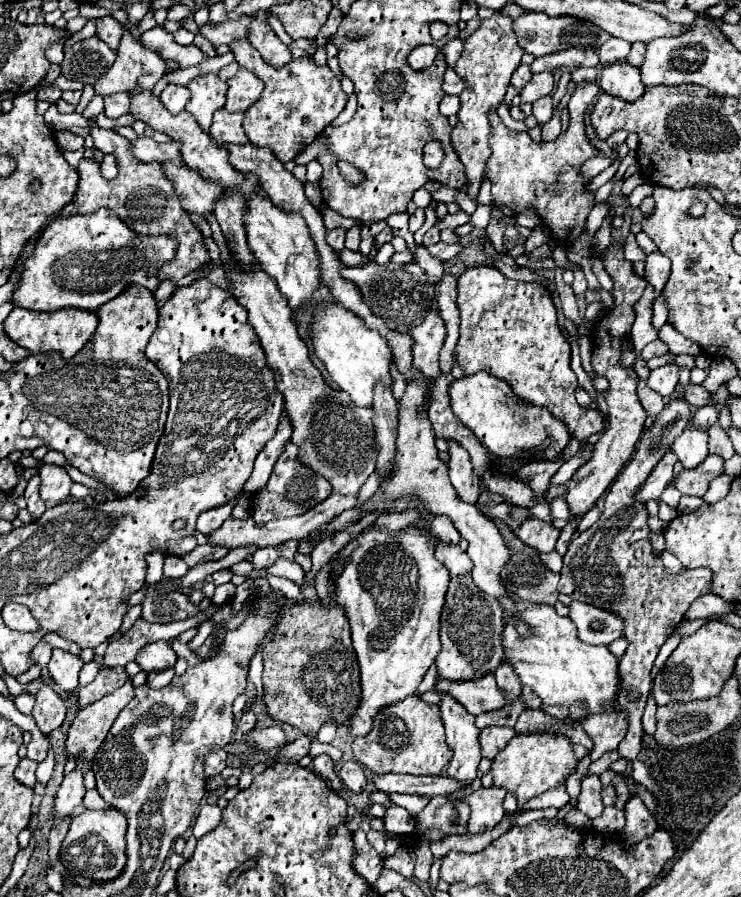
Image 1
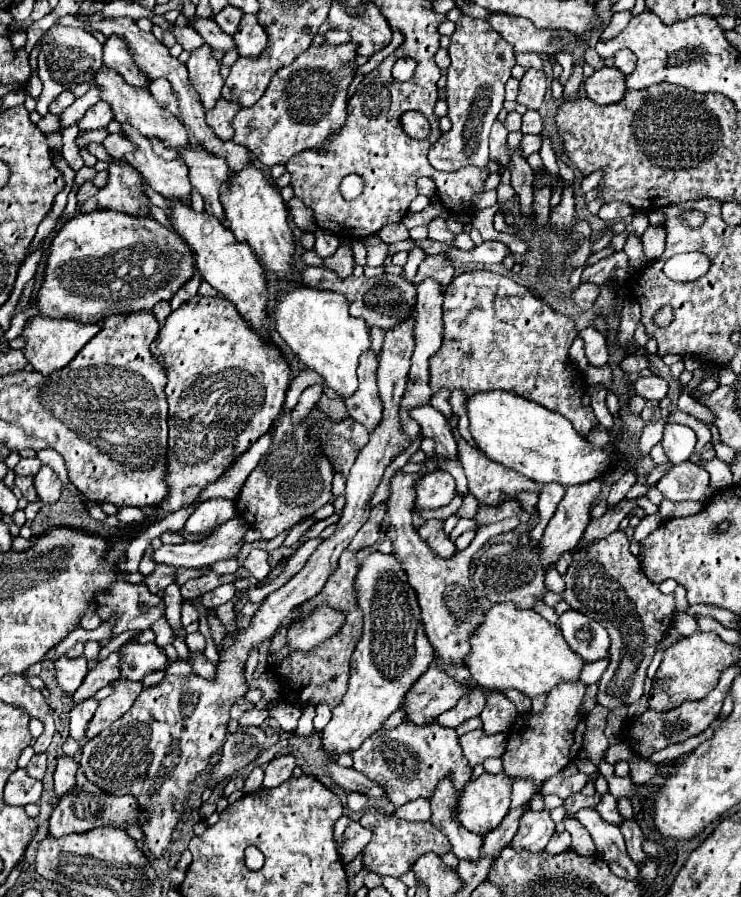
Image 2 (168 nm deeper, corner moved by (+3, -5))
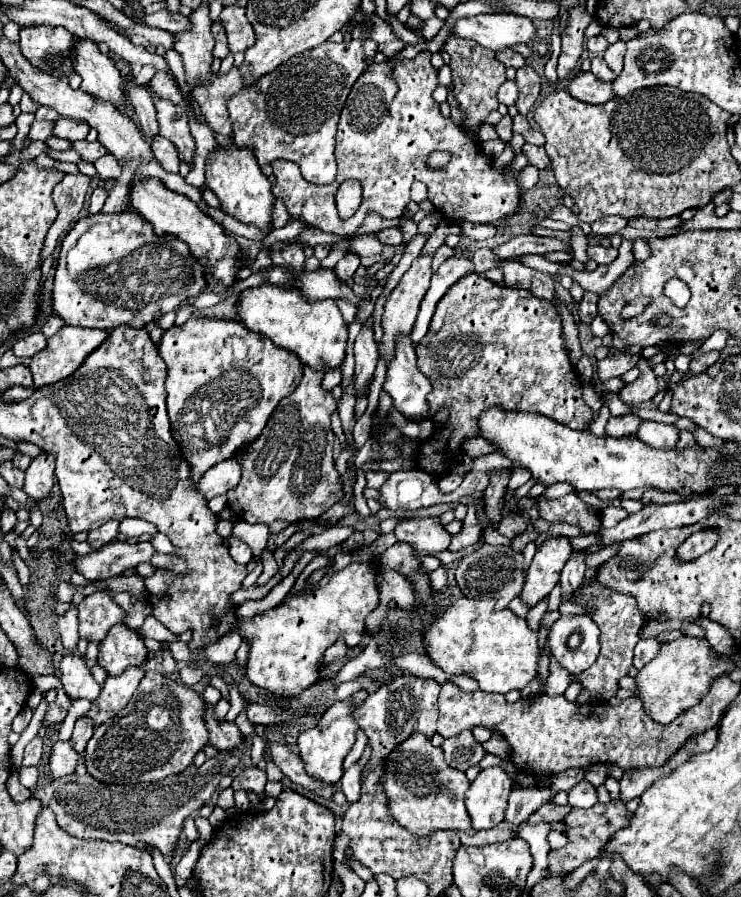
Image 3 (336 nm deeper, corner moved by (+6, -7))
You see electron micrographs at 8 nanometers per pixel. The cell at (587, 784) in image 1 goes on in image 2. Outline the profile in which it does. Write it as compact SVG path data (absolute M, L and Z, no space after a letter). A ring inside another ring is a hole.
M582 809L576 813L576 819L590 831L590 835L598 847L598 855L608 863L608 867L618 877L624 877L624 879L638 877L638 867L628 857L624 837L616 825L602 821L602 817L596 809Z

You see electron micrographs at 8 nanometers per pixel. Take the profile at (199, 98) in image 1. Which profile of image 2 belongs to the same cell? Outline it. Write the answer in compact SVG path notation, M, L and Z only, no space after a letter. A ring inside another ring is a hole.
M210 45L194 49L192 57L186 61L186 67L190 73L190 85L196 89L200 103L208 113L220 101L220 89L224 85L224 79L220 77L220 65L212 57Z

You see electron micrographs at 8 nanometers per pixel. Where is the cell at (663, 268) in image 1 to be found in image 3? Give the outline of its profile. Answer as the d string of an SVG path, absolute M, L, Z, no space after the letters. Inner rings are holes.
M639 354L639 361L637 363L641 375L637 381L625 385L621 391L619 391L619 397L623 403L631 403L631 405L641 405L649 399L655 397L655 393L659 391L657 387L657 377L653 373L653 369L647 365L647 361L643 359L642 354Z

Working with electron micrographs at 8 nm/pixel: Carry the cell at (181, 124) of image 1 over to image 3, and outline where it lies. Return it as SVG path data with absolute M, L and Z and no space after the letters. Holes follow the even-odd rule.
M77 39L73 63L75 63L75 71L83 79L81 83L83 91L91 93L97 99L111 101L115 105L121 105L125 101L119 71L115 63L99 51L95 41Z

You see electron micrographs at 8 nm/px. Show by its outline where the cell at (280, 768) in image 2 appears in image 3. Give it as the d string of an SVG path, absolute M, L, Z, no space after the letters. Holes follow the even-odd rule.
M247 767L243 769L235 779L233 779L233 789L243 789L243 791L253 791L253 793L261 793L265 789L267 777L265 771L261 767Z

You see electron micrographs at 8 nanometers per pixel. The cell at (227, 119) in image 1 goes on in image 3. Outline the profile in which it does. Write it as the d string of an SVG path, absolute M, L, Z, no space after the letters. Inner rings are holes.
M233 67L225 75L211 75L207 87L195 87L191 91L195 103L199 103L207 125L221 137L231 137L231 119L227 115L227 101L243 87L243 75L239 67Z

